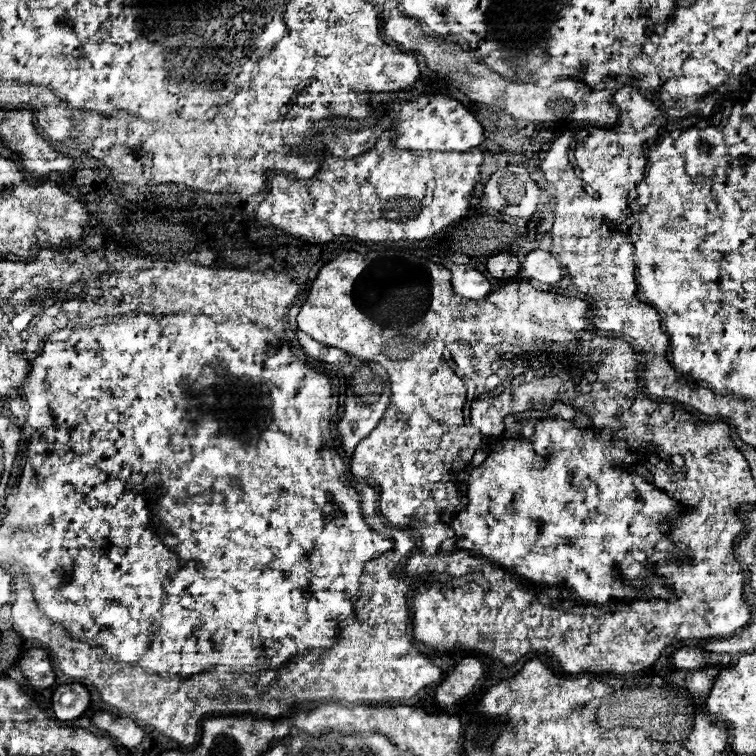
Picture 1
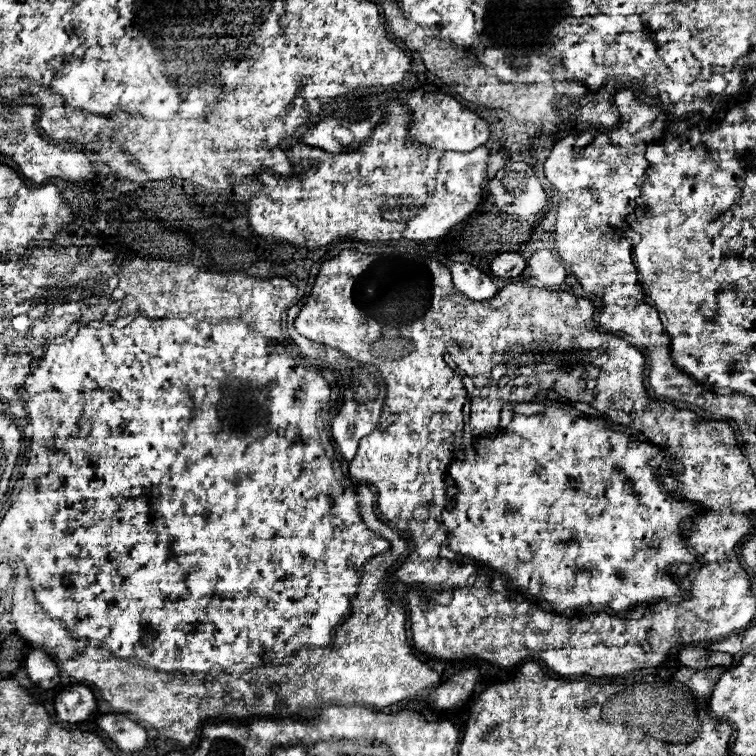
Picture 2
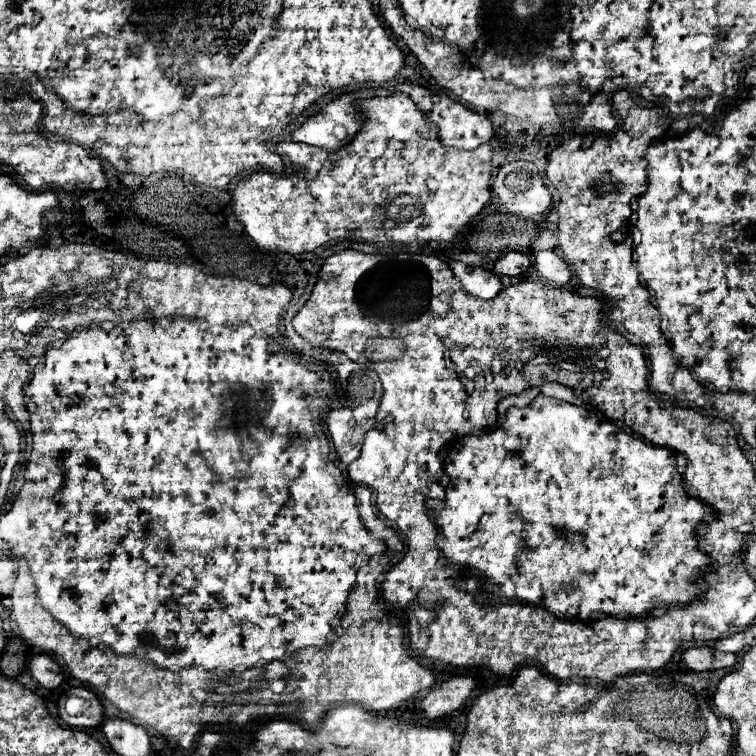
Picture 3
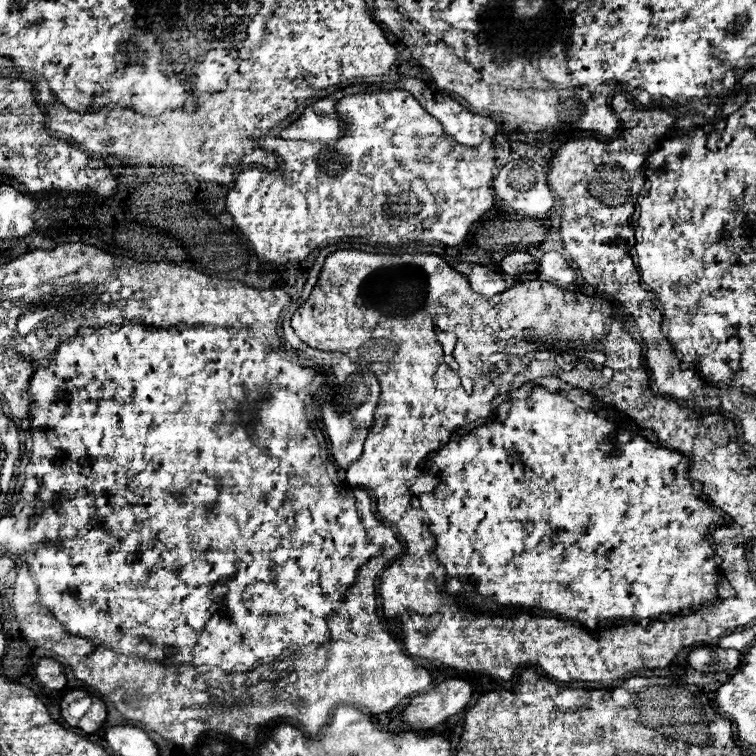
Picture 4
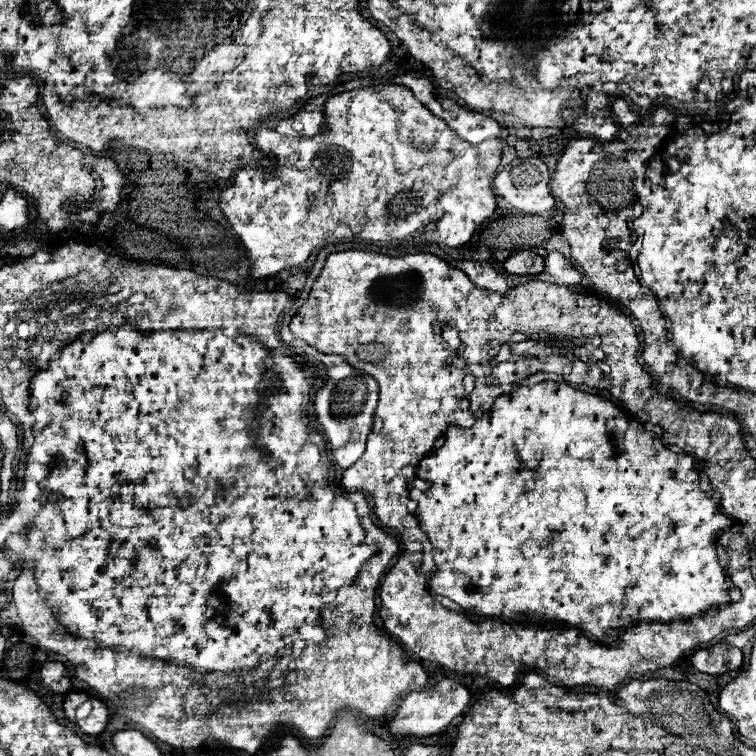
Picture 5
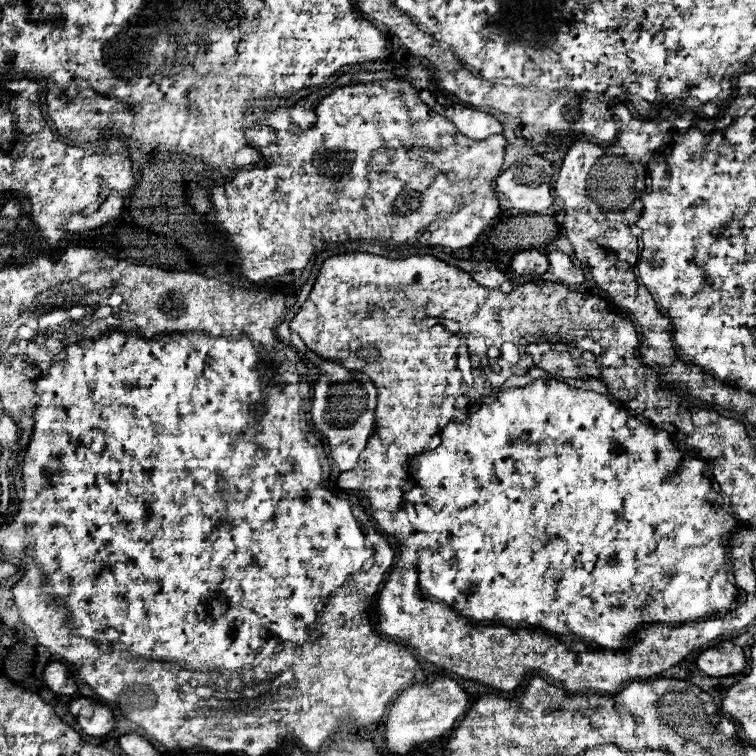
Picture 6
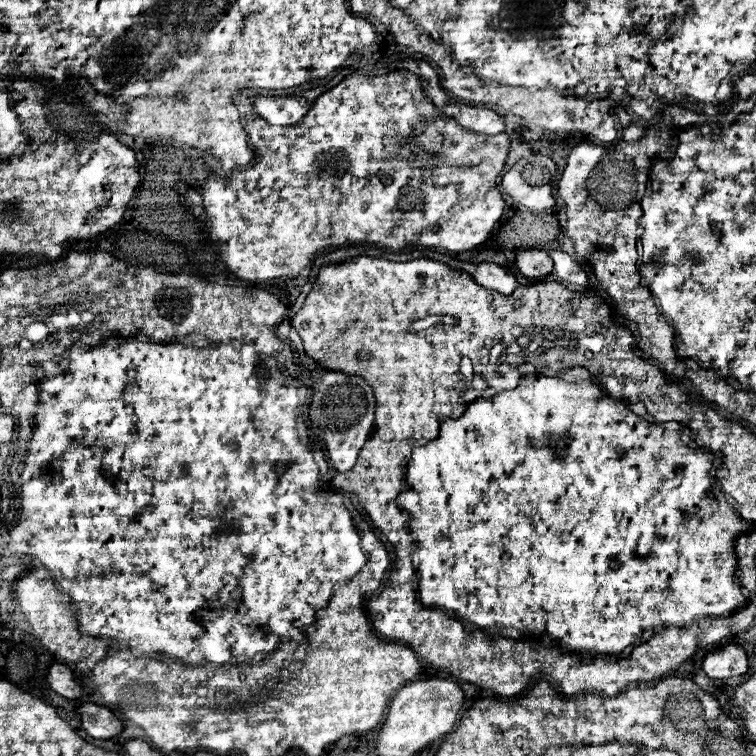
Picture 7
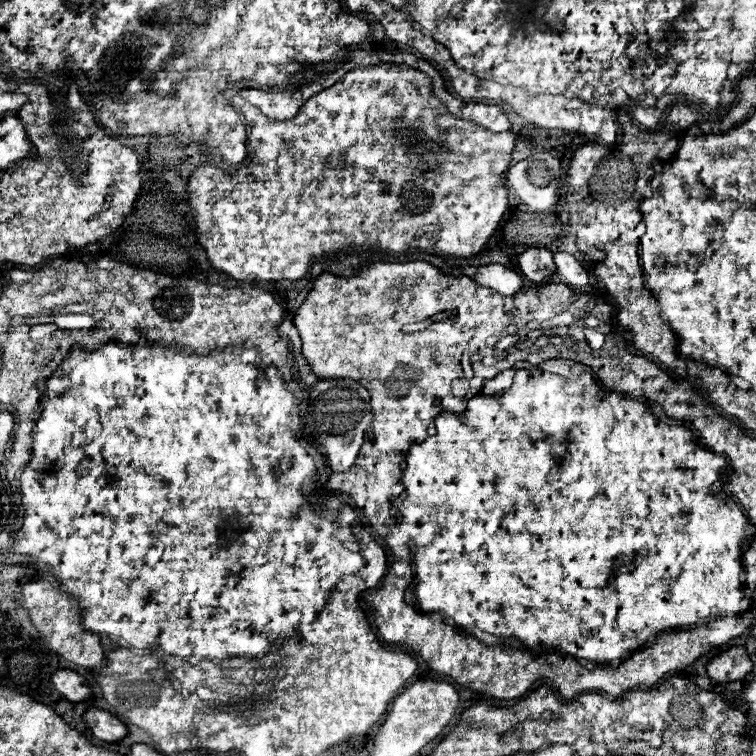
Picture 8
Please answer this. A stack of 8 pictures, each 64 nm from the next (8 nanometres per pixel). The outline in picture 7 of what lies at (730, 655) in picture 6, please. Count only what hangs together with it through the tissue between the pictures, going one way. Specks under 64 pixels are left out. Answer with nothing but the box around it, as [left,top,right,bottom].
[702,644,748,680]

